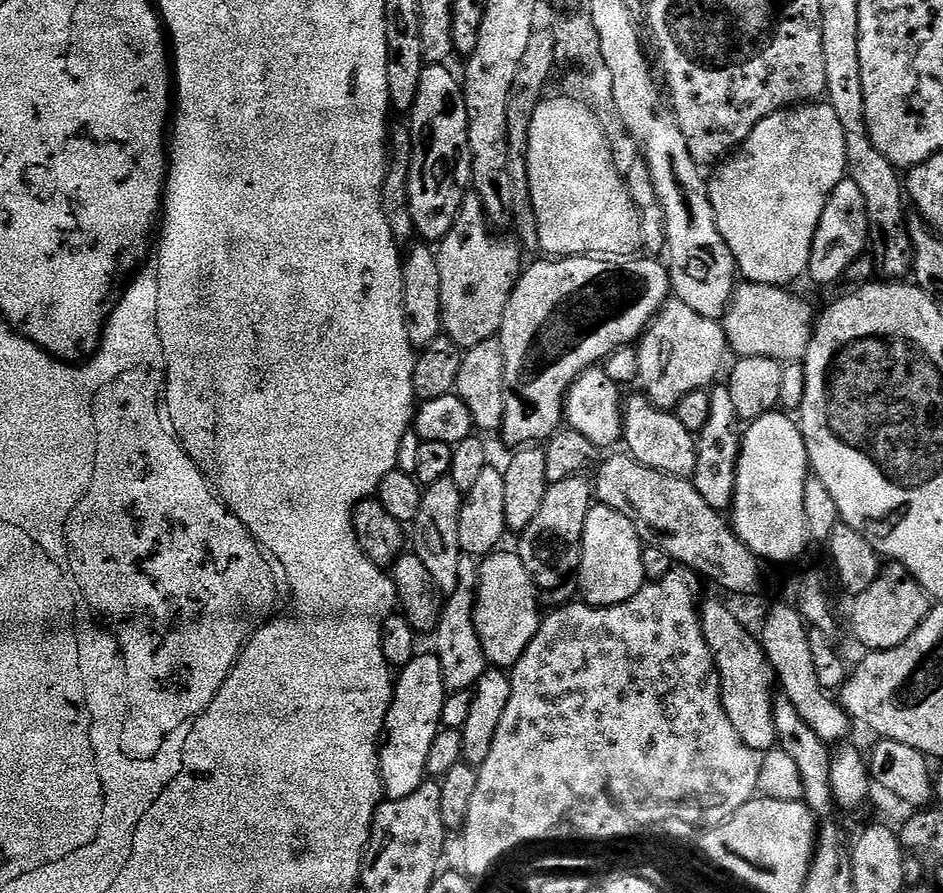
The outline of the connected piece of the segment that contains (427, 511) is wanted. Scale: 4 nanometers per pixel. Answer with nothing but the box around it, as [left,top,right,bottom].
[410,478,464,594]

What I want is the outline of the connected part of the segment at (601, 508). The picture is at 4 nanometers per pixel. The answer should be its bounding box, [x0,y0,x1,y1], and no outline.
[578,503,645,608]

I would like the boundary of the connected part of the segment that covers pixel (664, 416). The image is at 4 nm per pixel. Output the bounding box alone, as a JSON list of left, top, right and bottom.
[623,395,696,478]

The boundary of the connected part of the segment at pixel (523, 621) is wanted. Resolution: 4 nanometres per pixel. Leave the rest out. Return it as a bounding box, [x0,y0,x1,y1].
[474,550,542,670]

